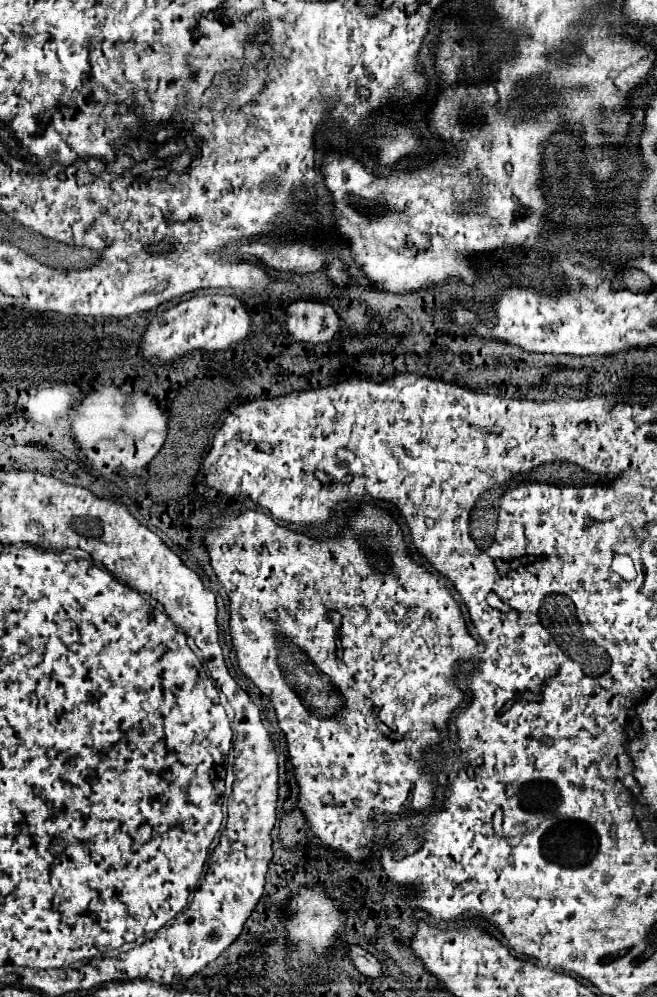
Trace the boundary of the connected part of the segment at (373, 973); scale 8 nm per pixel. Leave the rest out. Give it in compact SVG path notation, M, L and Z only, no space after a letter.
M350 945L350 949L346 951L348 959L352 961L352 965L366 977L378 977L380 975L380 963L376 957L372 957L368 951L364 951L358 945Z

